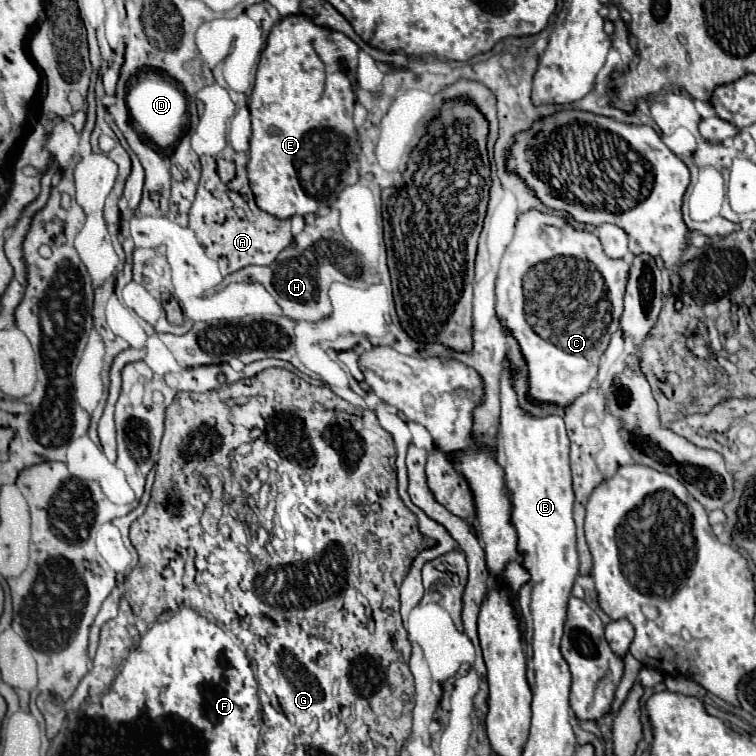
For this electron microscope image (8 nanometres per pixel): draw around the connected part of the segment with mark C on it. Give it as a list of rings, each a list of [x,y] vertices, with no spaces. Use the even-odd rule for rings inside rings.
[[[530,210],[518,218],[514,238],[506,248],[498,268],[496,312],[504,326],[520,342],[522,354],[528,362],[528,398],[534,402],[554,402],[558,406],[568,406],[574,398],[592,386],[592,380],[598,372],[598,360],[608,348],[610,336],[618,330],[624,286],[628,280],[628,264],[624,260],[608,258],[596,234],[574,230],[566,222],[560,226],[560,222],[564,220],[554,220],[550,214],[540,214],[536,210]],[[608,294],[614,294],[614,302],[608,298]]]

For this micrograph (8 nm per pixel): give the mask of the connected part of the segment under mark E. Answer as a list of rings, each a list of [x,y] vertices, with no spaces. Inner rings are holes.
[[[298,14],[282,18],[268,36],[266,48],[260,56],[256,84],[250,94],[250,116],[252,116],[252,136],[250,136],[250,158],[248,158],[248,180],[254,192],[258,208],[264,212],[286,220],[292,216],[318,214],[320,208],[332,204],[338,194],[360,180],[356,166],[356,154],[352,146],[358,142],[358,132],[352,120],[354,112],[354,74],[356,74],[358,46],[344,34],[330,28],[318,26],[312,18]],[[314,38],[324,38],[324,44],[336,46],[334,80],[326,82],[326,66],[314,50]]]

